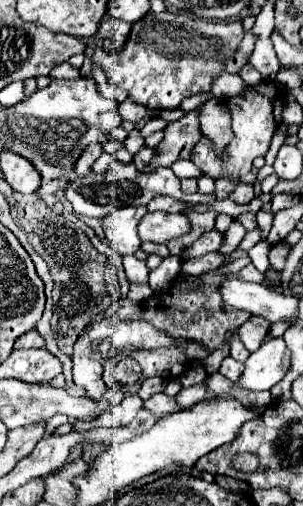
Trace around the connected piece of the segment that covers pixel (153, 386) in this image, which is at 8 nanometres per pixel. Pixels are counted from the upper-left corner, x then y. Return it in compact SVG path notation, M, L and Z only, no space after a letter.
M153 377L146 379L143 381L138 395L143 401L145 401L151 396L162 392L166 384L166 380L163 380L161 377Z

